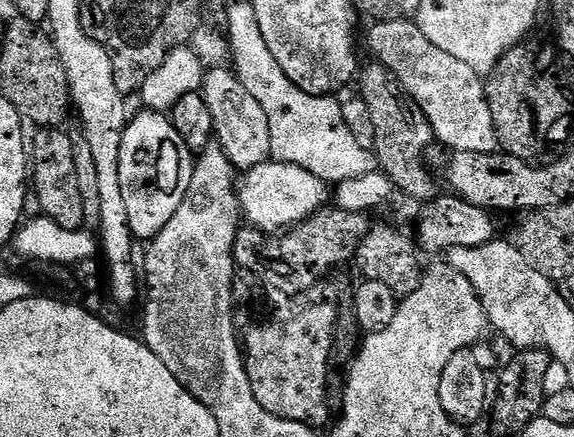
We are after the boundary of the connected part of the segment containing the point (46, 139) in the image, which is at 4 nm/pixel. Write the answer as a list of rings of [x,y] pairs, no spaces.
[[[39,129],[34,133],[35,140],[30,140],[29,143],[29,167],[33,172],[33,194],[41,203],[41,209],[46,218],[61,225],[61,229],[80,230],[85,223],[85,208],[81,206],[81,189],[77,185],[77,165],[73,165],[71,136],[63,129]]]

